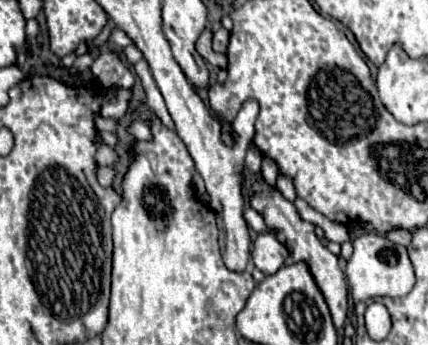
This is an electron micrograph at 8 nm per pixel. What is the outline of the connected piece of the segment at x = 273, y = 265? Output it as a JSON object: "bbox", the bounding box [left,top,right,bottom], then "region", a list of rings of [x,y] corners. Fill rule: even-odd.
{"bbox":[252,233,288,275],"region":[[[260,233],[254,249],[252,249],[252,259],[254,265],[264,273],[264,275],[274,275],[286,261],[288,249],[276,239],[274,233]]]}

